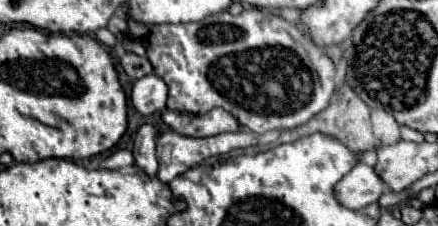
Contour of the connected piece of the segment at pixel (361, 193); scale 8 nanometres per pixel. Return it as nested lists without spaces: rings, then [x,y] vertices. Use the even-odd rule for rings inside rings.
[[[359,162],[337,186],[335,194],[337,200],[351,208],[361,210],[371,202],[377,202],[379,196],[385,192],[385,182],[375,174],[375,170],[363,162]]]

